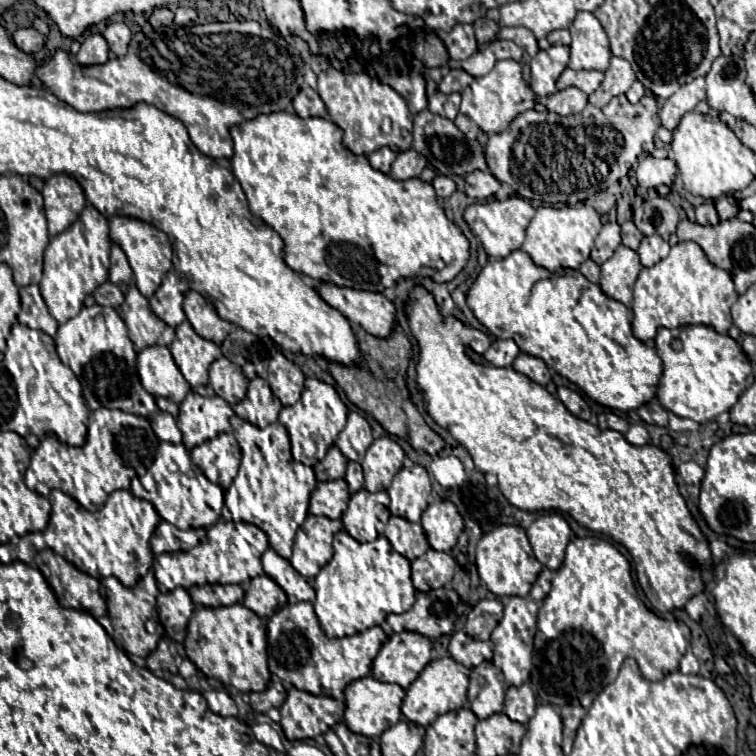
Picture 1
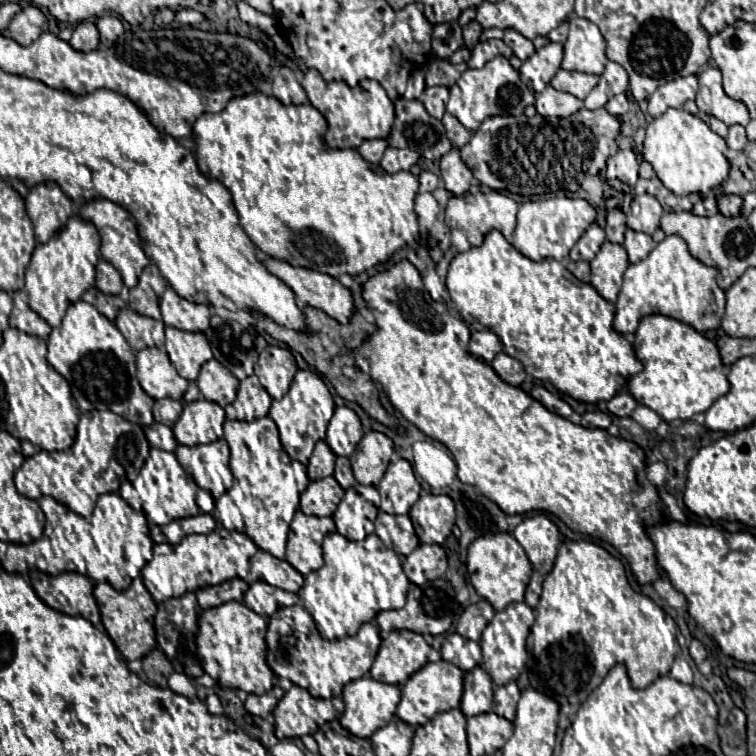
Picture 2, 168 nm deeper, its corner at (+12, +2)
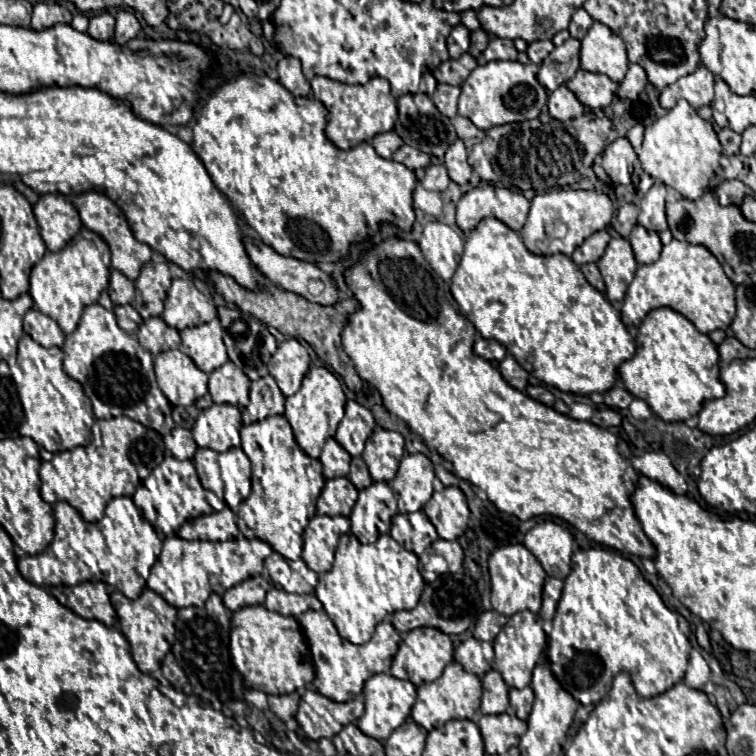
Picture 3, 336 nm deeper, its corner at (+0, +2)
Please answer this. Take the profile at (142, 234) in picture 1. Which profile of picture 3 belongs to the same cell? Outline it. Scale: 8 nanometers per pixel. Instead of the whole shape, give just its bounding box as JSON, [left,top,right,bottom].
[74,192,152,280]

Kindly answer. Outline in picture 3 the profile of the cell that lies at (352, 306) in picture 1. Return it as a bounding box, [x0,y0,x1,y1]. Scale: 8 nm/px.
[244,236,338,306]

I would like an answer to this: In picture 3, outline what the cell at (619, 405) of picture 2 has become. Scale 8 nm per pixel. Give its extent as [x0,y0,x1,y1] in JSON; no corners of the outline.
[604,380,634,410]

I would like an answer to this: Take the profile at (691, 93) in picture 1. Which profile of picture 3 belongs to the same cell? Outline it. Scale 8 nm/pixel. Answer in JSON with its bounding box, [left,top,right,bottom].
[660,66,714,110]

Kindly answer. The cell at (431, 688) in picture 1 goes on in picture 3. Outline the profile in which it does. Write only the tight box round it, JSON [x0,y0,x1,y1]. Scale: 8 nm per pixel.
[412,662,482,730]

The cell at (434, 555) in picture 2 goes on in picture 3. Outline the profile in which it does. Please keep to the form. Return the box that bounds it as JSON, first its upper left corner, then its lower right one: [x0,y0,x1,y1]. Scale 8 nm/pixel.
[430,540,464,574]

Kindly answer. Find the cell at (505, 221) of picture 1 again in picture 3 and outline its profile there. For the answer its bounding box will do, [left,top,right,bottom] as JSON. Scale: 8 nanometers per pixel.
[456,184,530,234]

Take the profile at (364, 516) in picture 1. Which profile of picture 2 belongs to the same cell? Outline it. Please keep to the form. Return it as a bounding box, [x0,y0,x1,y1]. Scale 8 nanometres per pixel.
[333,484,380,542]

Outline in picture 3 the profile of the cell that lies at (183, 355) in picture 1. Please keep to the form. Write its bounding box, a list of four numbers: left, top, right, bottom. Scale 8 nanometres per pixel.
[180,318,228,374]

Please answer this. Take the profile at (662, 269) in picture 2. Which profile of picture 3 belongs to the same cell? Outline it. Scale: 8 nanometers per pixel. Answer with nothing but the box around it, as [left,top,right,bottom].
[620,240,736,334]

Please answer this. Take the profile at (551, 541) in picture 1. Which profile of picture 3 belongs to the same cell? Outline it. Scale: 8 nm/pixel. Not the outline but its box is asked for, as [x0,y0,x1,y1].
[524,520,572,578]

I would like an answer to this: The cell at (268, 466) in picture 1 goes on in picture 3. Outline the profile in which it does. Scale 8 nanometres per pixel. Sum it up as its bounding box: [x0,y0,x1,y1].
[239,416,325,560]

